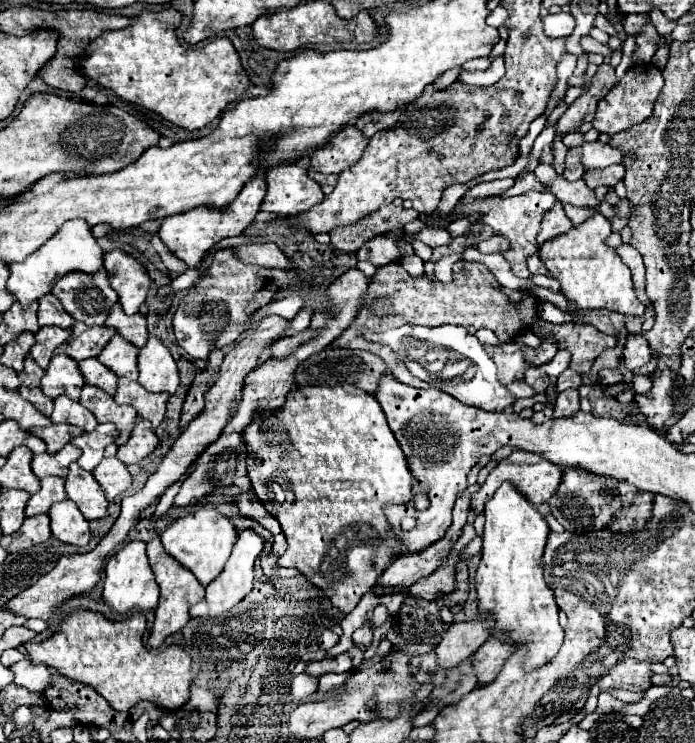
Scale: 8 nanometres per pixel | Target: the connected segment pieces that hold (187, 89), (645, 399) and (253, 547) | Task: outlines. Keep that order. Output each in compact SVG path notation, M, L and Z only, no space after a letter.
M166 8L160 12L144 10L132 20L130 26L122 30L106 30L102 36L96 38L96 42L90 42L86 54L80 58L80 66L86 78L116 92L120 98L148 108L180 128L198 130L214 122L230 102L238 100L250 82L228 38L216 38L210 44L204 44L202 48L182 48L174 34L180 24L180 18L180 12L174 8Z
M670 368L656 372L650 394L636 396L636 404L646 414L650 426L660 428L672 416L672 372Z
M244 530L236 544L234 544L234 550L232 550L232 556L228 558L224 570L220 572L220 576L216 580L212 580L208 586L206 586L206 596L196 602L192 608L190 608L190 616L192 618L200 618L200 616L222 616L226 614L228 610L232 610L250 590L252 590L252 580L254 580L254 560L258 558L258 554L262 552L264 548L264 540L260 536L256 536L252 530Z

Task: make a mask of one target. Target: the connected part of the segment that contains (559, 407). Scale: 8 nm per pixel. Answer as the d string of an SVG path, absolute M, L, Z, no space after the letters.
M568 388L564 392L558 394L556 402L554 402L554 418L560 418L560 416L570 416L574 412L580 410L580 404L578 404L578 390L576 388Z

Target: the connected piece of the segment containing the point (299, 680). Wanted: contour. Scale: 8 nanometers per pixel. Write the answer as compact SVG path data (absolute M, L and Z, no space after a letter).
M298 674L292 682L290 682L290 698L292 700L304 700L310 694L314 694L318 688L318 680L310 678L306 674Z

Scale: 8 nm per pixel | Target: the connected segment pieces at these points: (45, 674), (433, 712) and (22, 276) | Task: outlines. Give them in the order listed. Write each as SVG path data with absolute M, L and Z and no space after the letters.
M24 658L10 666L14 672L14 684L24 686L34 692L44 692L52 684L52 674L44 664L32 664L30 658Z
M432 706L432 708L428 708L424 714L418 714L412 722L414 722L414 726L426 726L426 724L432 724L434 722L434 718L438 716L438 710L436 710L438 706Z
M68 220L64 222L58 232L36 252L32 252L24 262L12 262L8 264L10 278L8 278L8 292L16 296L22 308L36 302L40 296L48 294L54 286L54 282L72 270L82 272L96 272L102 268L102 248L96 244L96 240L90 234L90 226L82 220Z

